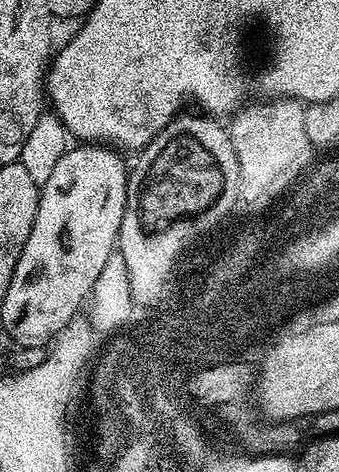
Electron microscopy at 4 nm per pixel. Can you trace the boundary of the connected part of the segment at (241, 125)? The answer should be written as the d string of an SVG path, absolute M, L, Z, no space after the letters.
M273 97L268 101L253 101L242 106L232 116L229 136L241 170L241 191L249 199L249 207L261 207L267 212L269 199L286 187L289 179L304 176L314 162L315 149L307 141L303 119L306 104L299 99Z

